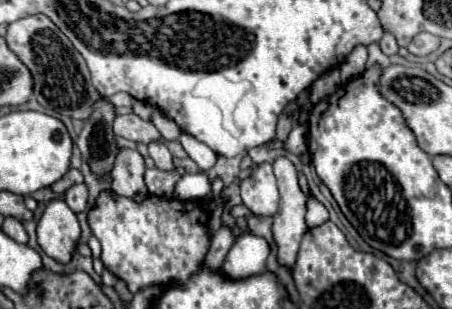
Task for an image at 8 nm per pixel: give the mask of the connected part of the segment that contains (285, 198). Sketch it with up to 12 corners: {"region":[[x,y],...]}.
{"region":[[287,156],[273,162],[279,212],[273,236],[281,264],[293,268],[307,232],[307,196]]}

